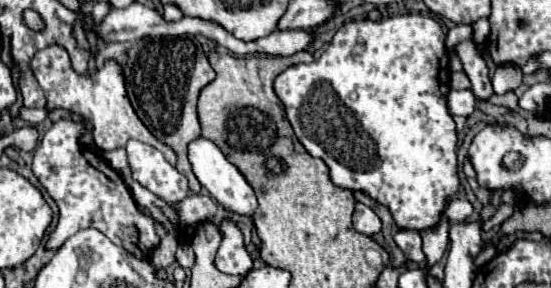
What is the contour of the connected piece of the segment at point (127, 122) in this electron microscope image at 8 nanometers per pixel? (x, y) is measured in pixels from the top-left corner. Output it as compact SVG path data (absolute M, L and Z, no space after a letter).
M49 46L45 50L37 50L37 54L31 60L31 68L33 68L33 74L35 74L37 82L39 82L39 86L45 92L45 98L47 98L45 108L47 110L65 108L65 110L69 110L73 114L79 114L91 126L93 140L101 150L125 148L127 140L135 138L139 142L151 144L157 150L161 150L163 156L167 158L167 162L171 162L171 164L177 162L175 152L167 144L159 142L145 128L145 124L137 118L137 114L135 114L135 110L133 110L131 102L129 102L127 90L125 90L125 76L121 74L121 64L117 60L113 60L113 58L105 60L105 64L99 70L95 70L93 74L77 74L71 68L67 50L61 48L61 46Z

